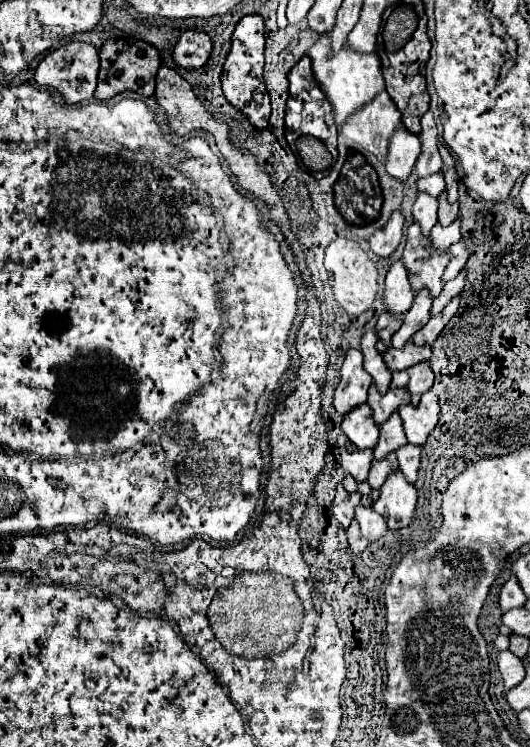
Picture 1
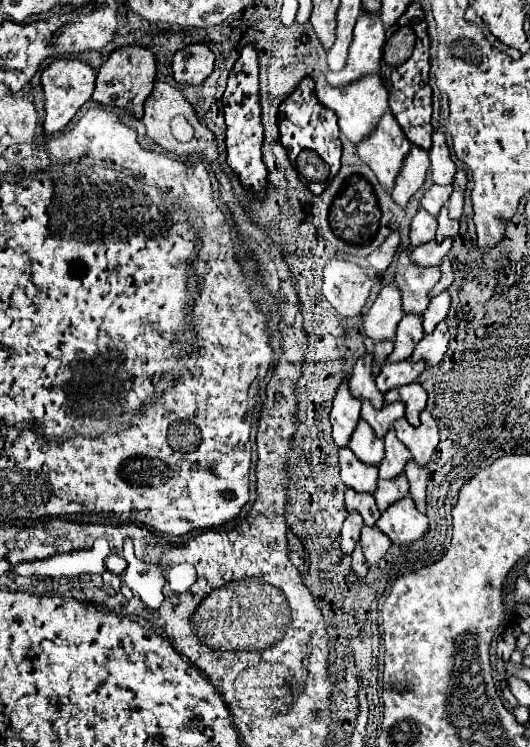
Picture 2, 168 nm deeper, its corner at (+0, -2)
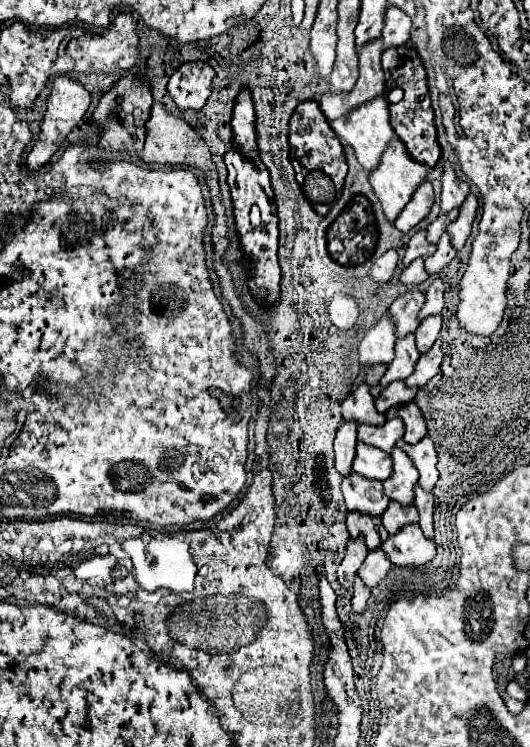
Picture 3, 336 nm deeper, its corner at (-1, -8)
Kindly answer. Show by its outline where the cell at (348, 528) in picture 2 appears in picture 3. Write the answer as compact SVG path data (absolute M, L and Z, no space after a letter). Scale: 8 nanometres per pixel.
M356 537L356 539L348 539L348 545L346 545L346 555L338 567L338 581L346 587L346 589L352 589L352 583L354 583L354 575L358 573L362 561L366 559L366 553L368 553L368 547L366 543L362 541L362 537Z

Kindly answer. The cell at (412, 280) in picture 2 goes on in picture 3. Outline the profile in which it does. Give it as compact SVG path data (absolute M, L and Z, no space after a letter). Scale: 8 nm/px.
M406 291L390 305L388 313L396 321L396 337L404 337L414 333L420 325L418 311L424 305L424 291Z

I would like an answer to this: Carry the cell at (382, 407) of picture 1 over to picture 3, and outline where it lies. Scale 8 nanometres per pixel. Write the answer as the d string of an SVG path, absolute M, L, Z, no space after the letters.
M394 417L390 421L386 421L384 425L376 427L376 425L360 425L358 427L358 439L372 445L372 447L378 447L386 453L392 451L394 443L404 435L404 423Z

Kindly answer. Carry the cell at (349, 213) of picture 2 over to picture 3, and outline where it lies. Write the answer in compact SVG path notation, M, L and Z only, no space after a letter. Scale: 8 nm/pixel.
M356 195L328 227L328 251L340 265L360 265L370 259L378 241L376 217L368 201Z

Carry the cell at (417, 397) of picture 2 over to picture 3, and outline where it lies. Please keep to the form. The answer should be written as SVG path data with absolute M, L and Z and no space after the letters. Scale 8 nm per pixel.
M414 401L410 403L404 403L396 409L392 409L388 413L388 417L400 417L406 425L406 433L404 433L404 441L408 443L418 443L424 435L426 435L426 421L424 421L424 415L422 411L418 409L418 405Z

